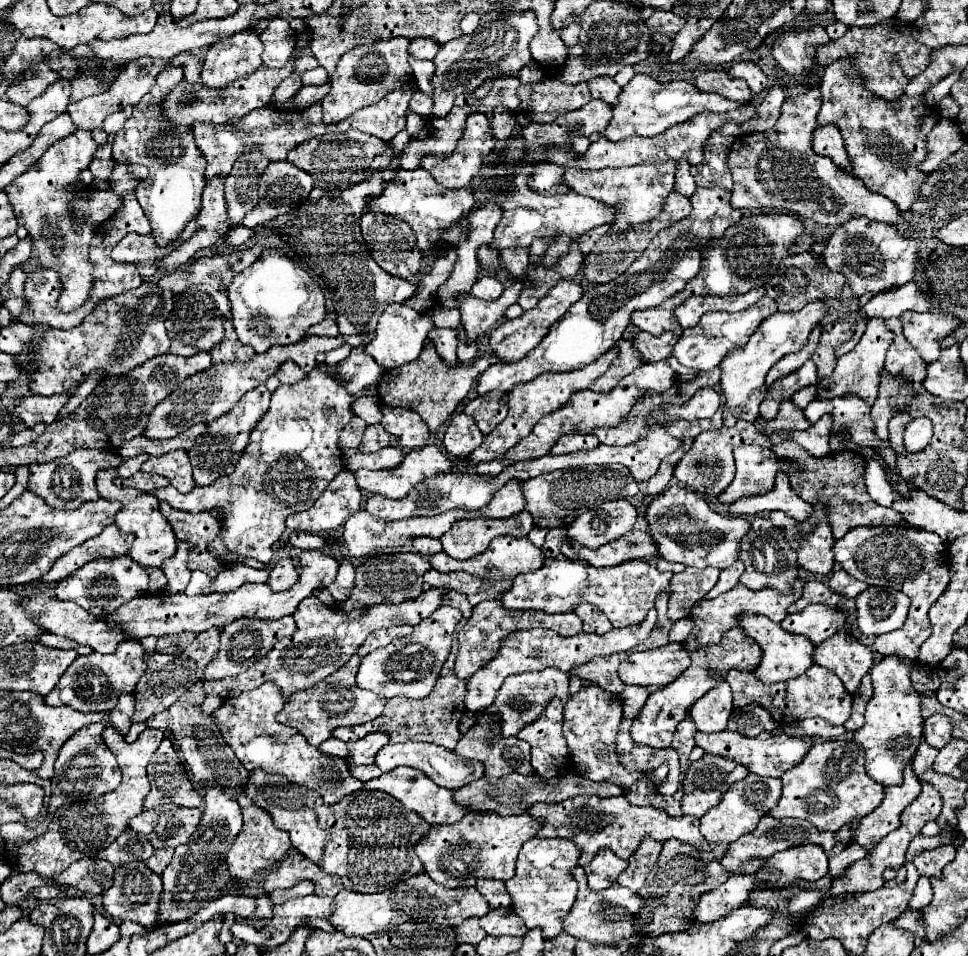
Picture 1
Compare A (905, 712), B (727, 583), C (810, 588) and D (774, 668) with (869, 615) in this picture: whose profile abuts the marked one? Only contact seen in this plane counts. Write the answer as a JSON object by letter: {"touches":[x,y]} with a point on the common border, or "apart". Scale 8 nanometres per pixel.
{"A":"apart","B":"apart","C":"apart","D":"apart"}

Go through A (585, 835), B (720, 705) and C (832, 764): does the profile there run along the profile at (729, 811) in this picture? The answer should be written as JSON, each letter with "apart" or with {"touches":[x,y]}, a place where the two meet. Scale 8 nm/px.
{"A":{"touches":[705,838]},"B":"apart","C":{"touches":[779,797]}}

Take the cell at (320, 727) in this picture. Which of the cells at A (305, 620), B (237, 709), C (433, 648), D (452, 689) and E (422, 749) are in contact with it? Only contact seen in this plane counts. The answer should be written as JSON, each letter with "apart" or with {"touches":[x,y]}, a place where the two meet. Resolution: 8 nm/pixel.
{"A":{"touches":[350,656]},"B":{"touches":[292,726]},"C":{"touches":[367,654]},"D":{"touches":[361,723]},"E":"apart"}

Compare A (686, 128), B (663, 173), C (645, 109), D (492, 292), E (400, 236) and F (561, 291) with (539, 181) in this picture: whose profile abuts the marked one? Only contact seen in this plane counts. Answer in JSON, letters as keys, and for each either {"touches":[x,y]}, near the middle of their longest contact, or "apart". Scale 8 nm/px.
{"A":{"touches":[552,162]},"B":{"touches":[564,182]},"C":"apart","D":"apart","E":"apart","F":"apart"}

